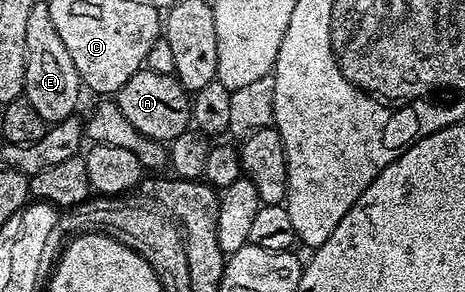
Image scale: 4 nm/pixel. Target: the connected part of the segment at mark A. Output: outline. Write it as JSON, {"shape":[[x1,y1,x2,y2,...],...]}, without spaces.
{"shape":[[142,69,116,92,114,102,122,109,126,121,130,121,138,133,151,139,170,141,189,130,192,123,192,99,175,75]]}

